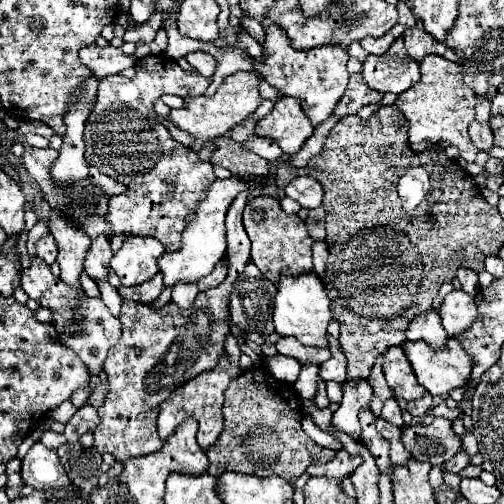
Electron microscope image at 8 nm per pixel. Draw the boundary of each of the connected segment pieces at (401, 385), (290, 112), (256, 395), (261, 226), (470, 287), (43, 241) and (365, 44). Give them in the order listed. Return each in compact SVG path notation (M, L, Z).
M400 346L388 348L388 350L382 354L382 358L384 358L382 370L384 370L386 382L388 382L388 386L392 388L392 392L394 392L396 398L418 400L418 398L424 396L426 388L418 386L416 376L414 376L414 372L412 372L406 356L402 354L402 348L400 348Z
M280 96L268 116L258 120L256 134L272 138L284 154L294 154L300 150L302 142L314 132L310 120L304 116L298 98Z
M260 364L244 370L238 378L234 378L224 396L224 432L216 440L216 444L206 452L210 464L208 474L220 476L226 470L256 474L256 476L272 476L278 474L290 484L310 466L318 462L328 462L336 456L336 452L326 450L314 444L302 430L302 404L294 394L290 384L278 382L272 374Z
M254 196L248 200L244 208L244 228L248 238L252 240L252 262L260 268L262 276L270 282L278 282L282 270L290 270L292 276L300 276L302 272L312 270L312 244L306 224L296 214L286 214L280 208L278 198L272 196Z
M460 268L457 271L457 278L461 284L461 288L470 294L470 296L476 296L480 292L480 284L478 284L478 276L474 270L470 268Z
M48 234L48 236L44 236L44 238L40 238L38 242L36 242L36 256L38 258L42 258L48 266L52 266L54 262L56 262L56 256L58 256L58 248L56 248L56 244L54 244L54 238Z
M396 24L396 26L394 26L386 36L382 36L382 38L364 38L364 40L360 40L360 44L362 44L362 48L364 48L366 52L382 56L382 54L390 48L390 44L392 44L398 36L402 36L404 30L406 30L406 26Z

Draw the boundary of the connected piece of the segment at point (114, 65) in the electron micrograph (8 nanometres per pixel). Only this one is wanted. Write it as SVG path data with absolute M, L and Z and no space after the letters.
M114 46L82 48L80 50L80 60L98 78L104 78L104 76L110 76L110 74L120 74L122 70L132 68L138 62L136 56L126 56L126 54L122 54L120 48L114 48Z

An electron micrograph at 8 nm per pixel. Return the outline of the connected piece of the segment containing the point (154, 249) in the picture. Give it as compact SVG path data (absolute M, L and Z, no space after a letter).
M128 236L122 248L112 256L110 268L118 274L122 286L136 286L158 274L156 260L164 248L148 236Z

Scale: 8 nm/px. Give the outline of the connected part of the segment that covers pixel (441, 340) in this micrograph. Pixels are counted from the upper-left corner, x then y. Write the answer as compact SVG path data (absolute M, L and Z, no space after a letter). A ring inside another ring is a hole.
M436 310L432 312L426 312L422 316L418 316L410 328L406 330L406 338L408 340L424 340L430 348L434 350L442 350L446 348L446 330L442 328L442 322L440 322L440 316Z

